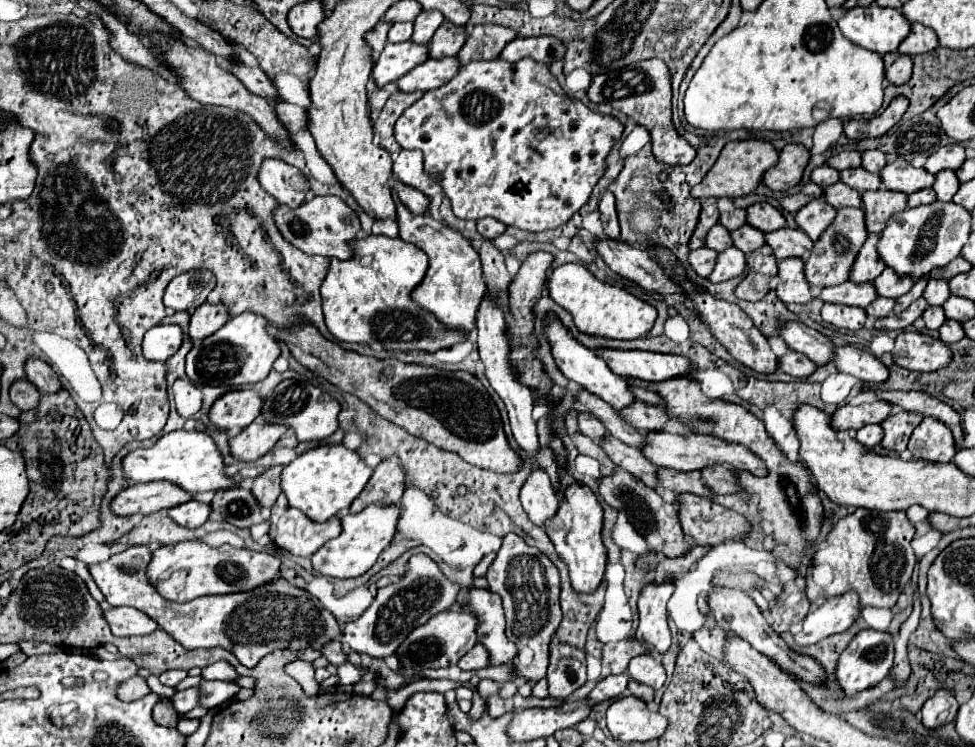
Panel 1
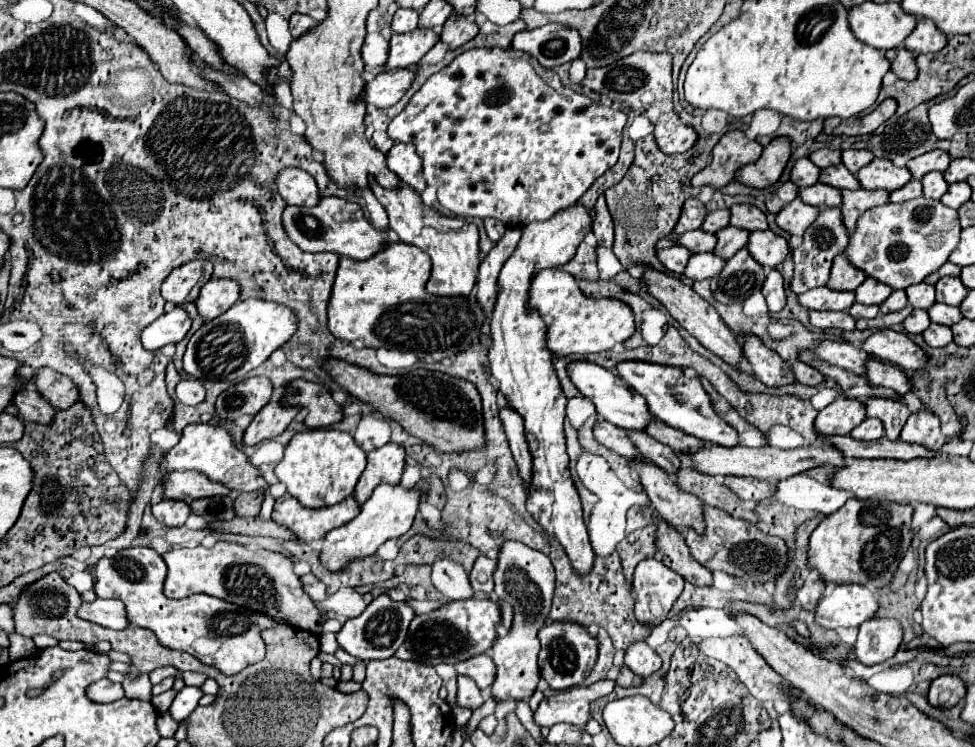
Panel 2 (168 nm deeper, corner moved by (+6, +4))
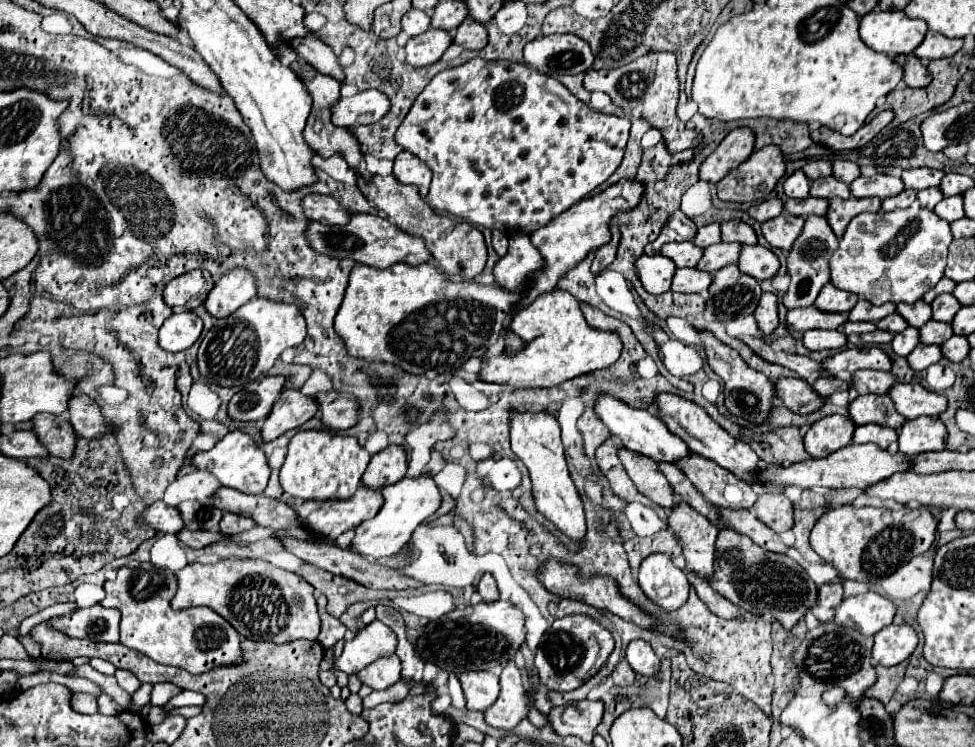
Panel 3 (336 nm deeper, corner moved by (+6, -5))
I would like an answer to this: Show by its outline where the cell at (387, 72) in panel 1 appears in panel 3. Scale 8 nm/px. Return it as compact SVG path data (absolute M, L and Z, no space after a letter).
M430 28L426 34L414 36L406 42L406 64L412 68L424 68L440 60L444 50L452 44L452 36L446 30Z

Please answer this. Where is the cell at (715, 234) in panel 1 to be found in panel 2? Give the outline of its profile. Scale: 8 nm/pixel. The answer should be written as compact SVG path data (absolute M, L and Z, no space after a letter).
M702 229L688 231L688 233L678 237L678 245L686 247L690 253L712 251L712 247L716 245L716 235L714 233L702 233Z

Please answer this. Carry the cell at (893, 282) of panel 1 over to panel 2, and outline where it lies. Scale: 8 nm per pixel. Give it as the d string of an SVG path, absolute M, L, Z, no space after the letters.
M868 277L860 285L860 289L856 289L854 293L856 293L856 303L862 303L862 305L880 305L892 293L892 289L888 285L884 285L884 283L878 283L876 279Z

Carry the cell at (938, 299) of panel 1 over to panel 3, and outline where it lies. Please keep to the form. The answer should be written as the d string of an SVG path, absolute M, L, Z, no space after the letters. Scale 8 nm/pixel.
M918 300L916 304L898 304L896 310L904 316L904 320L914 326L914 328L922 328L930 318L932 318L932 310L930 304L926 304L924 300Z

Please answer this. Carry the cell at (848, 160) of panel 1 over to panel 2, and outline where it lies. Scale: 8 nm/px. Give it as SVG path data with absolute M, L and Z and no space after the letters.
M818 149L814 151L810 157L808 157L816 167L824 169L828 165L838 165L842 159L840 159L840 151L836 149Z

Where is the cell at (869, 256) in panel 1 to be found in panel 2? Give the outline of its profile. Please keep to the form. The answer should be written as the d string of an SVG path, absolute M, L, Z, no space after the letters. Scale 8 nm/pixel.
M836 255L826 287L832 291L854 291L860 283L864 283L864 279L866 275L862 271L852 269L852 265L844 261L842 255Z

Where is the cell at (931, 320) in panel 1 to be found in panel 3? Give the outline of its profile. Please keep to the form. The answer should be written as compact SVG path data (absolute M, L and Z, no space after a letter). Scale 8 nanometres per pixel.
M908 326L904 332L898 332L892 340L892 350L900 356L908 356L920 342L920 330Z

